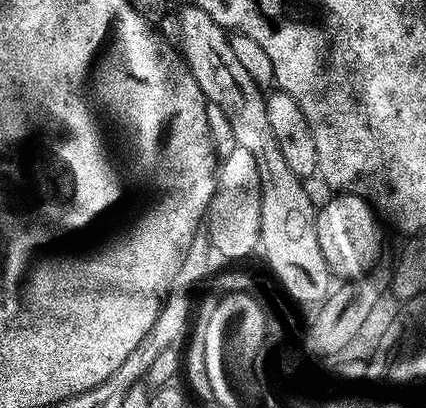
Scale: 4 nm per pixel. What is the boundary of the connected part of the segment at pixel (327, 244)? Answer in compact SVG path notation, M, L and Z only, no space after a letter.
M336 193L331 197L333 199L326 200L321 207L319 204L316 211L318 249L322 251L322 257L326 259L329 272L337 280L352 281L361 274L359 271L363 269L364 262L372 251L372 238L376 235L376 227L372 224L373 212L369 204L359 195Z

